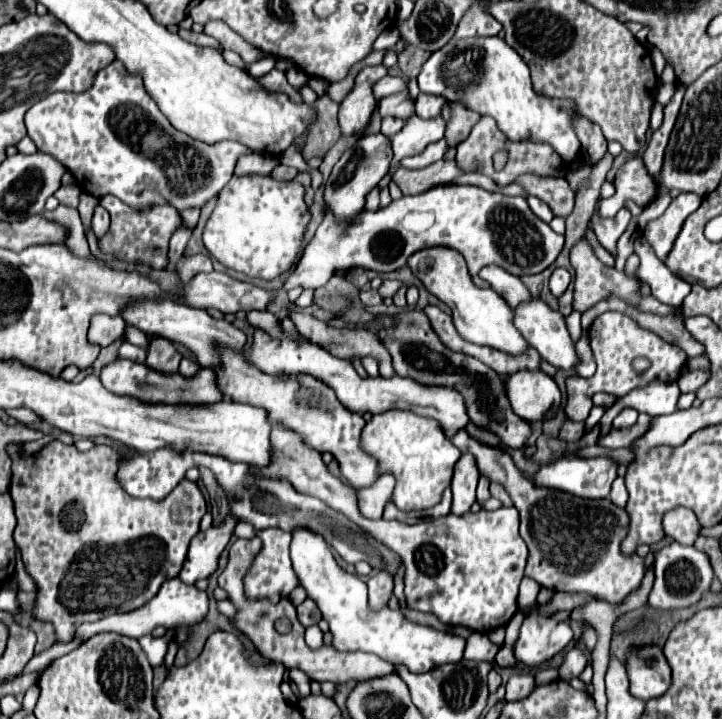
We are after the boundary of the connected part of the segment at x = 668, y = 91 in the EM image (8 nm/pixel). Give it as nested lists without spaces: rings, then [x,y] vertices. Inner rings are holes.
[[[663,84],[657,89],[656,101],[659,102],[662,106],[665,106],[668,104],[668,102],[670,102],[674,92],[675,84]]]

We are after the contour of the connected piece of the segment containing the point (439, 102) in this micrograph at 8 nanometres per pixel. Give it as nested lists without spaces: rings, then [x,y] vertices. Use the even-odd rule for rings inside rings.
[[[420,94],[416,98],[416,114],[420,118],[436,118],[442,112],[442,106],[446,104],[444,96],[434,96],[434,94]]]

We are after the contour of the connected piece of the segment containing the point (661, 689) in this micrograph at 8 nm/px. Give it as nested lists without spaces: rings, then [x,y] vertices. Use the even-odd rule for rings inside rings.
[[[636,646],[628,652],[626,674],[634,698],[648,700],[664,694],[670,686],[670,666],[660,646]]]

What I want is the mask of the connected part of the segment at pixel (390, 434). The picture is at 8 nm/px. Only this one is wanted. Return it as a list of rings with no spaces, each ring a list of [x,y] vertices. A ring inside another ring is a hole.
[[[388,410],[374,414],[360,436],[360,448],[364,454],[378,462],[380,474],[394,474],[396,486],[392,492],[392,502],[404,510],[426,510],[440,502],[444,488],[450,486],[452,470],[462,456],[452,442],[444,436],[440,424],[430,418],[420,418],[406,410]]]

